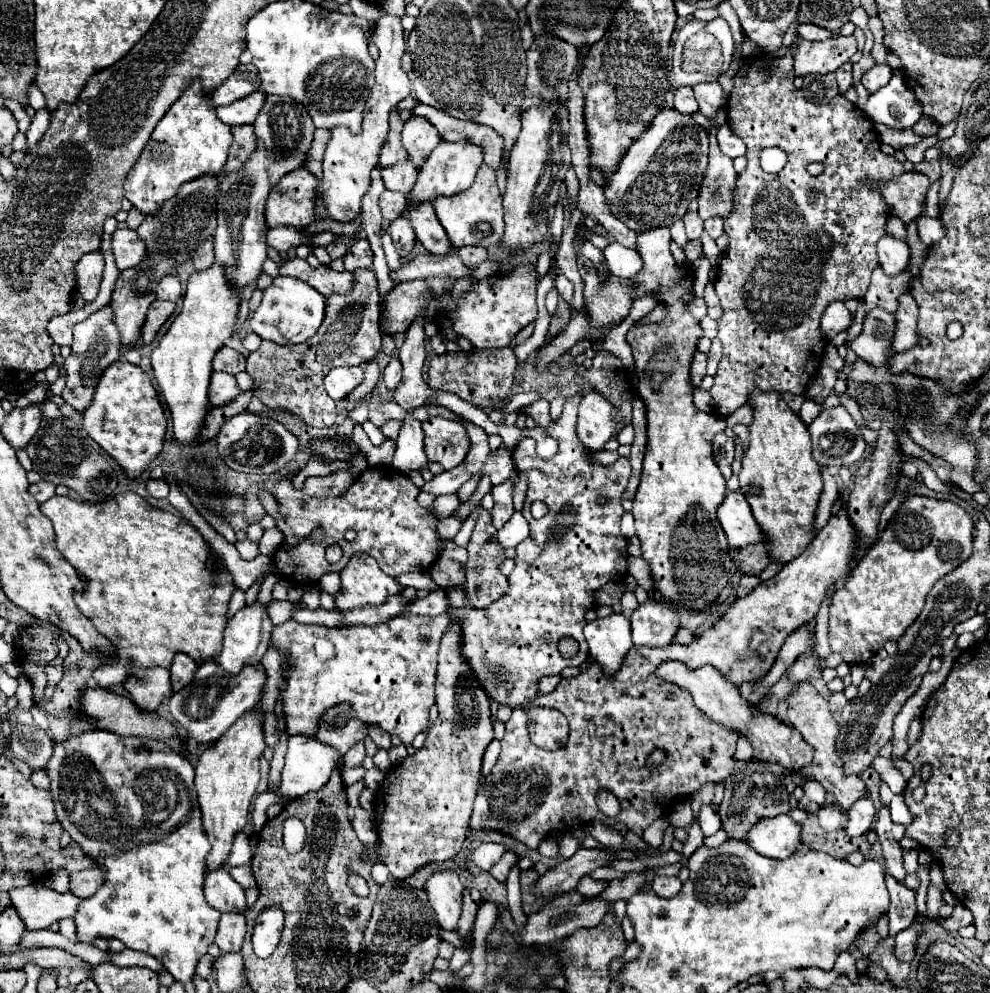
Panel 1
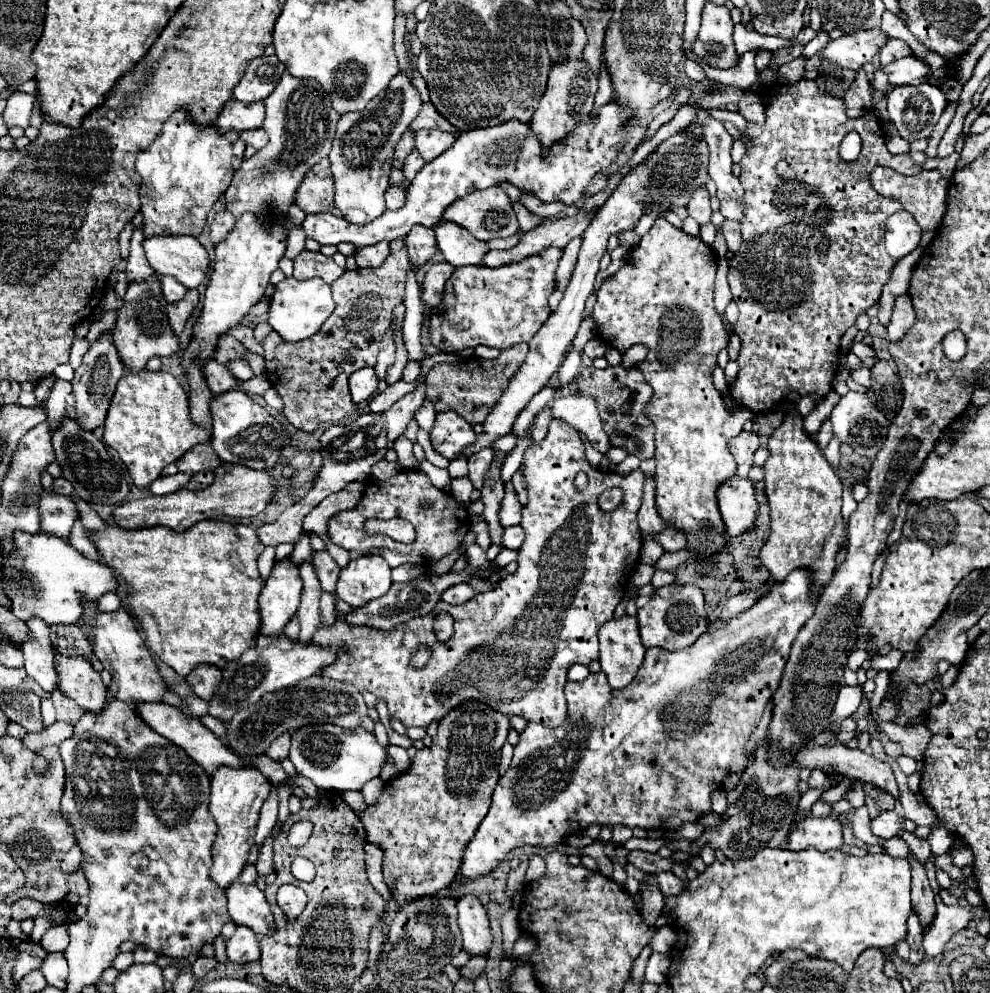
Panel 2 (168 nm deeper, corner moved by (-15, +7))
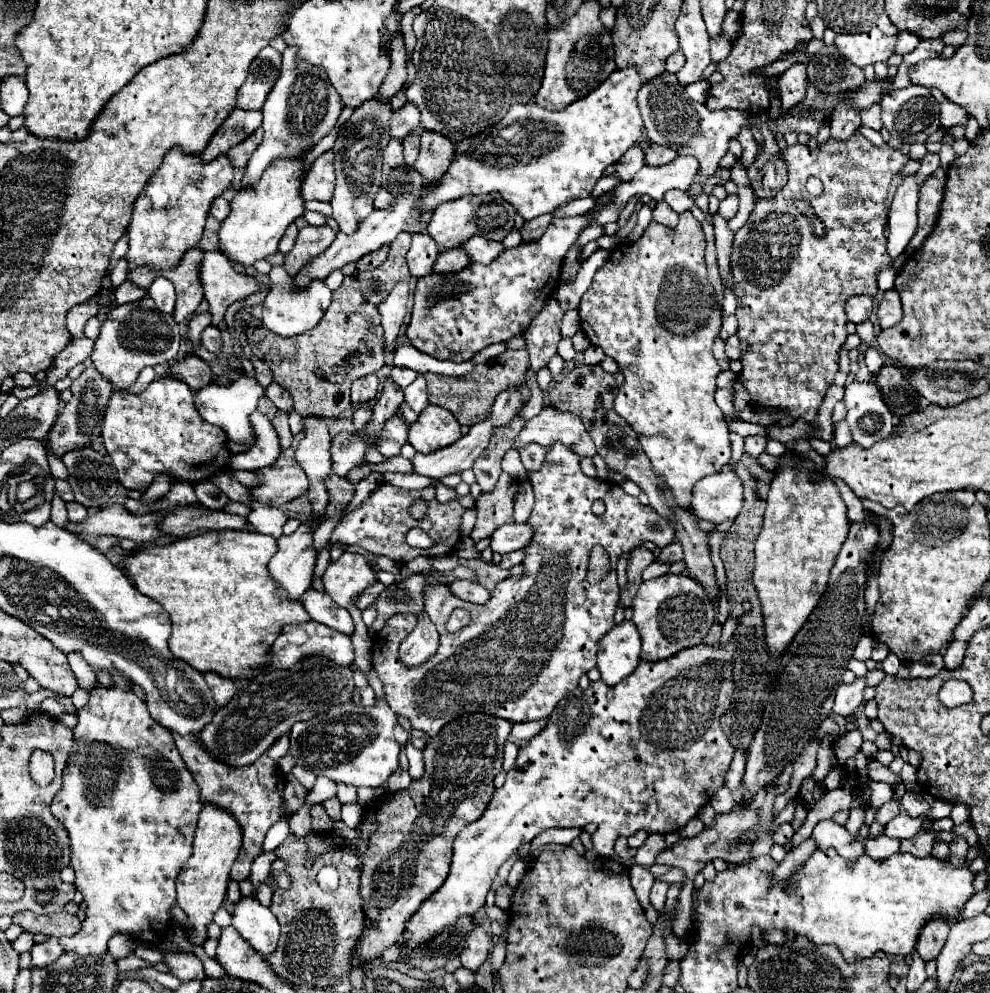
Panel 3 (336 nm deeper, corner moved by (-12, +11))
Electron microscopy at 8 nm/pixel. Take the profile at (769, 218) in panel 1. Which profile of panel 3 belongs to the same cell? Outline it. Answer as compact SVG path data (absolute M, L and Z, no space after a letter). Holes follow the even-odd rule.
M856 130L848 140L830 138L826 144L810 148L794 144L780 150L788 166L788 184L774 198L756 198L748 222L734 234L730 266L738 300L738 338L742 344L742 370L738 380L758 408L786 408L790 416L816 424L820 402L838 372L838 350L846 340L844 306L854 296L874 296L876 276L892 264L886 252L884 228L888 222L886 196L892 178L908 164L908 156L888 144L874 146ZM816 176L824 184L820 196L810 196L806 180Z

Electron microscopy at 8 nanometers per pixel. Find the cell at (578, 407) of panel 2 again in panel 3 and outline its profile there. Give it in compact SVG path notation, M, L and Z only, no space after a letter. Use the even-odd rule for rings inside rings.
M544 406L538 416L526 422L522 432L516 436L514 448L520 450L530 442L538 442L548 448L552 440L562 440L562 444L572 448L578 456L596 454L594 440L580 422L580 416L576 416L574 412L562 412L552 406Z

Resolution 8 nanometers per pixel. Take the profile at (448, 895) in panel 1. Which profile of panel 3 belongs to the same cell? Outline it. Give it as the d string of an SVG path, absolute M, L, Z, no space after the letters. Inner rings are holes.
M474 922L474 928L466 938L466 946L460 952L462 966L470 970L478 970L482 962L488 958L488 952L490 952L490 936L486 934L486 930L480 924Z

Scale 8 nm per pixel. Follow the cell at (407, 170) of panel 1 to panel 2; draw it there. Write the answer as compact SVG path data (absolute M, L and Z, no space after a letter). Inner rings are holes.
M413 148L411 150L411 154L407 156L407 160L405 160L405 166L403 166L403 172L405 172L405 176L409 178L409 180L413 180L413 176L423 168L423 158L421 158L421 154L419 154L419 150L417 148Z

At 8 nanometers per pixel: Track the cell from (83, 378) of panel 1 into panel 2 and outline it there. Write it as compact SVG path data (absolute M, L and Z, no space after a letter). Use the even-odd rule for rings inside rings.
M105 334L101 338L97 338L95 342L91 342L89 352L83 356L83 364L75 370L75 378L73 378L73 396L75 396L75 422L83 428L83 430L97 430L103 426L105 422L105 414L107 408L111 404L113 392L117 388L119 378L125 374L125 366L121 364L117 350L113 346L113 338L111 334Z

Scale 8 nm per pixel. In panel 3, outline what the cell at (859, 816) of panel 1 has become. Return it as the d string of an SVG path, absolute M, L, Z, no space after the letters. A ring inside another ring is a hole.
M898 814L894 816L886 828L884 828L884 834L890 836L890 838L898 838L898 840L904 840L904 838L912 838L916 836L920 830L922 830L922 820L920 818L912 818L908 814Z

